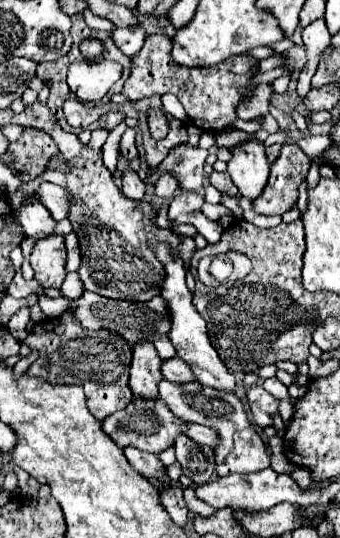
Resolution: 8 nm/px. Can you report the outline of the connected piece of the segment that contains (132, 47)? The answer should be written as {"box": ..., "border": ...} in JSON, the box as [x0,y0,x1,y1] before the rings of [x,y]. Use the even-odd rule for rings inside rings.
{"box":[112,28,144,56],"border":[[[116,28],[112,32],[112,38],[116,46],[126,56],[136,56],[140,52],[140,46],[144,46],[144,30],[142,28]]]}

